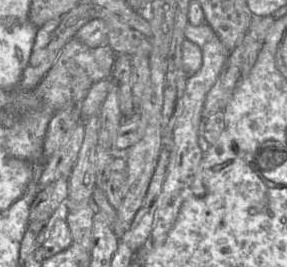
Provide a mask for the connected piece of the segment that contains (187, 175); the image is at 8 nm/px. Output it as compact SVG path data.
M207 23L185 27L185 38L197 44L202 50L202 66L193 75L189 75L183 97L182 111L172 130L170 160L162 192L158 201L155 222L151 232L151 243L161 243L174 227L182 207L191 198L201 198L205 193L202 176L204 153L199 147L198 136L203 125L202 111L206 96L218 79L230 54L214 30Z

